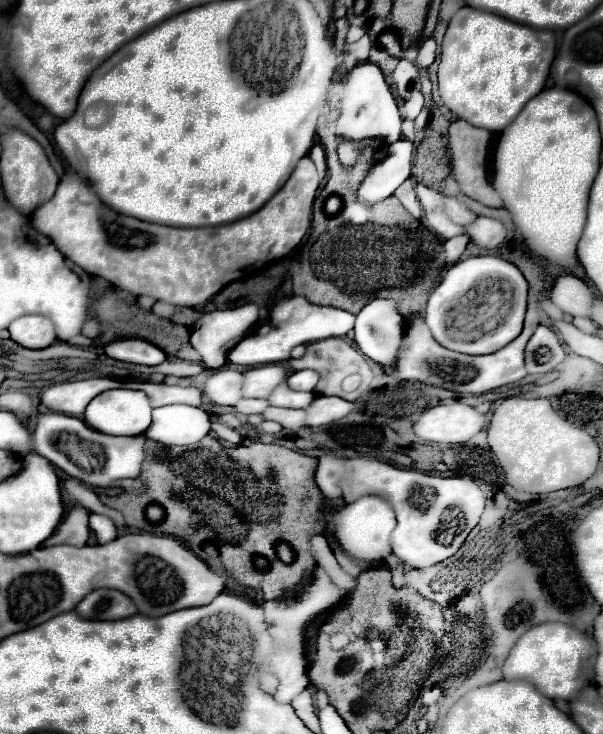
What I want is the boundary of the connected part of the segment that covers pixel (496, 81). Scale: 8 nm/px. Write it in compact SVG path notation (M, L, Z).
M463 6L451 18L443 38L439 96L457 118L497 134L515 120L527 100L543 90L555 50L557 38L551 30L535 30L503 16Z

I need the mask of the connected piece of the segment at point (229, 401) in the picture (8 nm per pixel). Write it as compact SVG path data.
M219 368L209 376L203 392L209 398L209 402L213 402L213 404L235 406L243 398L241 386L243 386L241 372L231 370L231 368Z

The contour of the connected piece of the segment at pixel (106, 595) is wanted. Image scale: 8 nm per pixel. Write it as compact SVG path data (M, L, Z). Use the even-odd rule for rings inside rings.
M93 590L77 604L75 612L89 620L119 620L137 614L137 608L119 590Z

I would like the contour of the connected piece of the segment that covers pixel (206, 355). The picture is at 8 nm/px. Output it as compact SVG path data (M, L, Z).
M249 302L239 308L227 308L227 310L213 310L203 314L193 326L191 326L191 344L201 354L201 362L207 368L217 368L217 358L213 358L223 344L227 344L233 338L245 336L259 320L259 306Z

